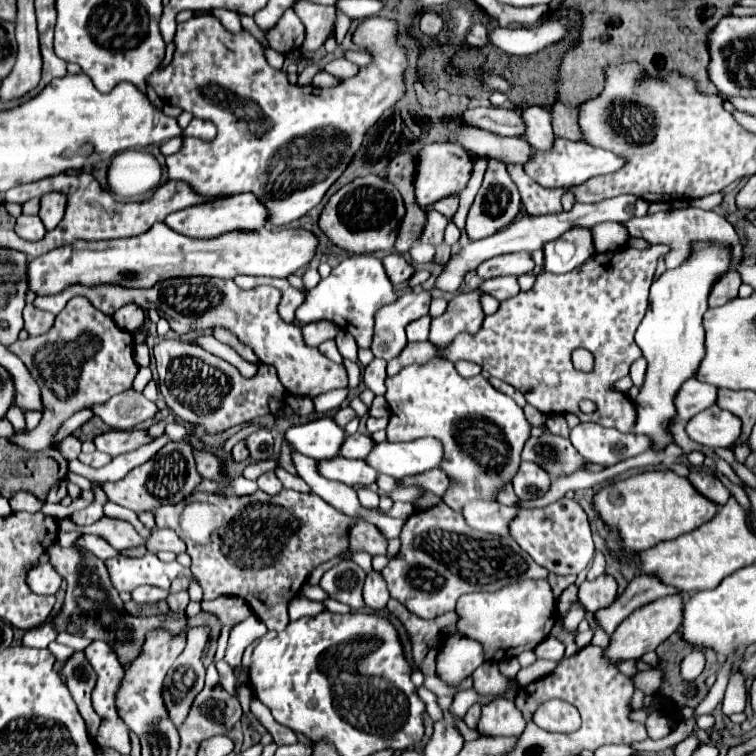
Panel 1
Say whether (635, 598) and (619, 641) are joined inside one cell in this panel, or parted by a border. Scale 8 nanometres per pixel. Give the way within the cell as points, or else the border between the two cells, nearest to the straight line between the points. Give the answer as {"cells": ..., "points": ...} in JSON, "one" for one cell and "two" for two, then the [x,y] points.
{"cells":"two","points":[[610,636],[634,610],[647,606],[650,602],[655,602],[664,596],[678,593]]}

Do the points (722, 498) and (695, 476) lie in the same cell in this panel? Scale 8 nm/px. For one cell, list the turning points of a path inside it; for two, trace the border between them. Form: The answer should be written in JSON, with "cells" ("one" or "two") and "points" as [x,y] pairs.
{"cells":"one","points":[[706,492]]}

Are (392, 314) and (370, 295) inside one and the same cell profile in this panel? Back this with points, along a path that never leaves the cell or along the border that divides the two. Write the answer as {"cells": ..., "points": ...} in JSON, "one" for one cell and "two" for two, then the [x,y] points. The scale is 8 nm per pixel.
{"cells":"two","points":[[371,349],[376,312],[382,306],[387,306],[388,304],[395,302],[397,298]]}

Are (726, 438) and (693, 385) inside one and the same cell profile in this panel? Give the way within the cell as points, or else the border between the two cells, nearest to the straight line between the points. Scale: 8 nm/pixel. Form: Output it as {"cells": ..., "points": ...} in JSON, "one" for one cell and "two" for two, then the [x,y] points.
{"cells":"two","points":[[687,423],[696,414],[699,414],[700,412],[706,410],[706,408],[710,408],[710,406],[716,404]]}

